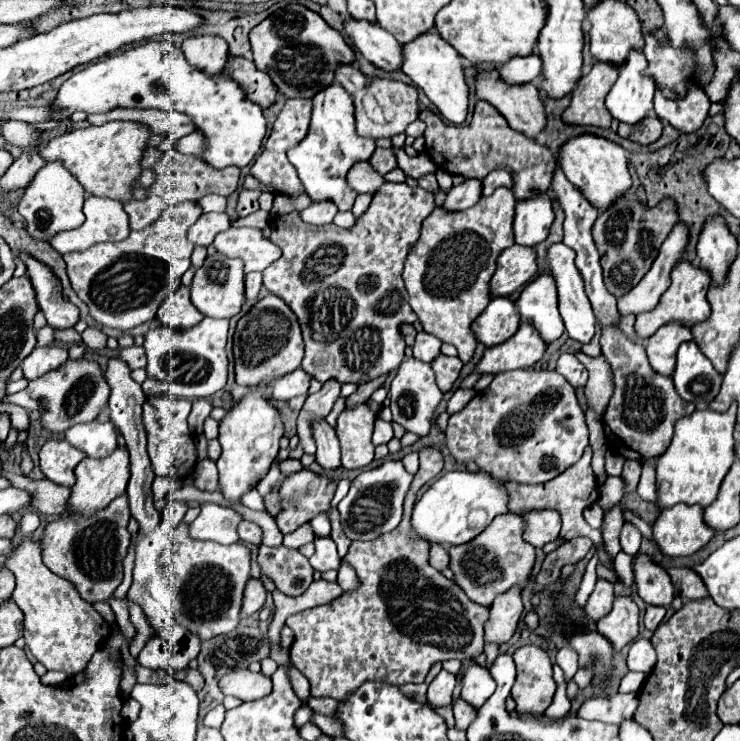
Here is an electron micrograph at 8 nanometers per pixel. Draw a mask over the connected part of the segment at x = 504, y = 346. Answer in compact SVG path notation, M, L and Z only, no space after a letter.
M522 322L518 332L510 340L484 352L480 364L476 366L476 372L498 374L504 370L530 368L544 356L546 348L548 344L542 340L540 332L530 322Z

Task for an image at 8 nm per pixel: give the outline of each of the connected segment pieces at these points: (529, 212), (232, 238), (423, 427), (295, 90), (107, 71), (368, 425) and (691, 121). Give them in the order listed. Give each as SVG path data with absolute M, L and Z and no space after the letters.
M532 196L532 200L516 202L514 240L520 246L538 246L548 238L550 224L554 220L550 196Z
M228 228L216 236L214 246L228 258L242 258L246 272L262 272L282 256L282 250L264 238L258 228Z
M404 358L404 362L400 364L398 374L390 386L390 402L392 402L390 410L392 410L394 422L398 422L408 432L414 432L420 438L428 436L430 428L436 422L436 408L438 408L440 400L442 400L442 392L436 386L434 372L432 372L430 364L420 364L420 360Z
M288 4L272 12L266 20L252 28L250 44L256 68L266 72L278 92L286 98L316 96L322 88L328 88L328 84L334 82L334 72L340 64L352 64L356 60L344 36L330 28L320 14L300 4Z
M148 40L128 50L104 56L70 76L50 102L50 120L66 120L78 110L102 114L114 108L156 108L190 116L194 128L206 140L204 154L198 158L216 170L228 166L244 168L250 164L266 134L262 108L246 96L238 82L228 74L224 76L224 72L206 74L190 66L182 50L168 40Z
M356 404L352 408L344 408L338 416L335 431L342 446L342 466L348 470L364 468L374 460L374 430L376 412L368 408L368 404Z
M688 88L684 100L664 100L660 92L654 96L654 112L662 122L672 124L680 134L692 134L702 128L708 116L710 100L702 88Z

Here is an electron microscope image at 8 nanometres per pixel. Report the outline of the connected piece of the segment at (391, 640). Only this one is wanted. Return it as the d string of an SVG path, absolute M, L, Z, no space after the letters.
M424 448L420 452L420 470L408 490L404 502L404 518L396 530L384 534L370 542L352 542L346 562L354 566L360 586L352 592L342 592L340 598L330 604L316 606L296 616L286 618L286 626L294 632L294 644L290 648L292 664L308 678L312 696L328 696L334 700L344 700L348 690L358 688L364 680L388 680L390 684L408 684L424 682L428 670L442 660L466 660L482 654L484 648L484 622L488 620L488 608L472 604L460 586L444 578L438 570L428 564L426 540L420 540L412 532L412 508L416 502L416 492L440 474L444 462L442 454L436 448Z

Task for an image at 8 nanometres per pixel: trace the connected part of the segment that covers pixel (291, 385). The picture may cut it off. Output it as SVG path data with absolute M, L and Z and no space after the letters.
M296 368L294 372L282 376L282 378L276 378L272 382L272 394L276 400L284 402L284 400L290 400L294 396L302 396L308 392L308 386L310 386L310 378L302 368Z

